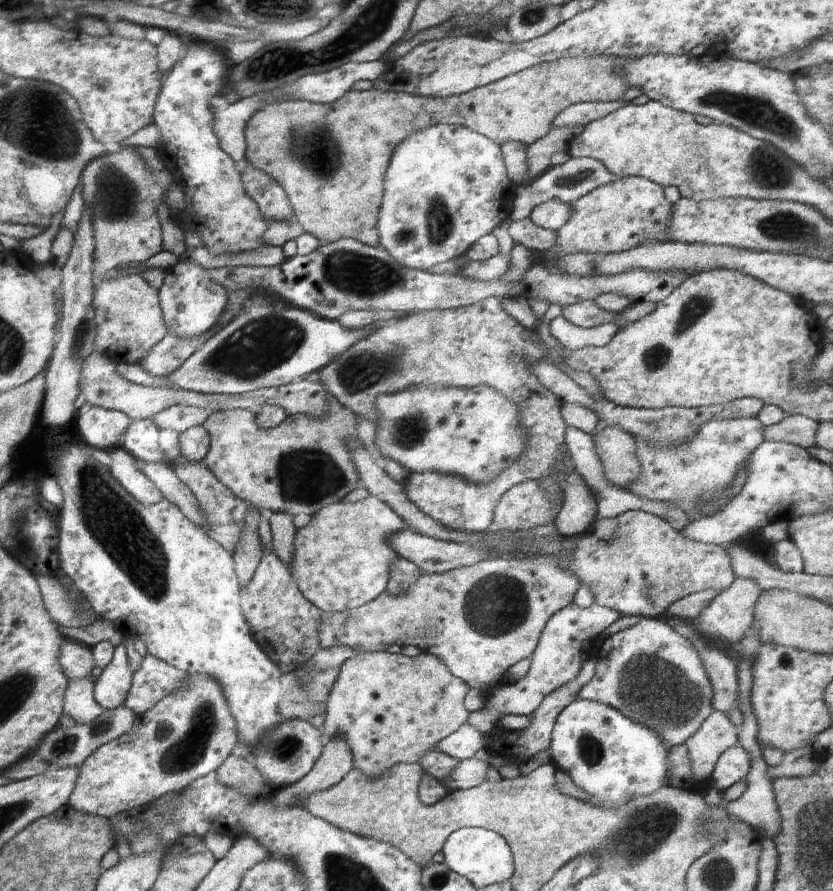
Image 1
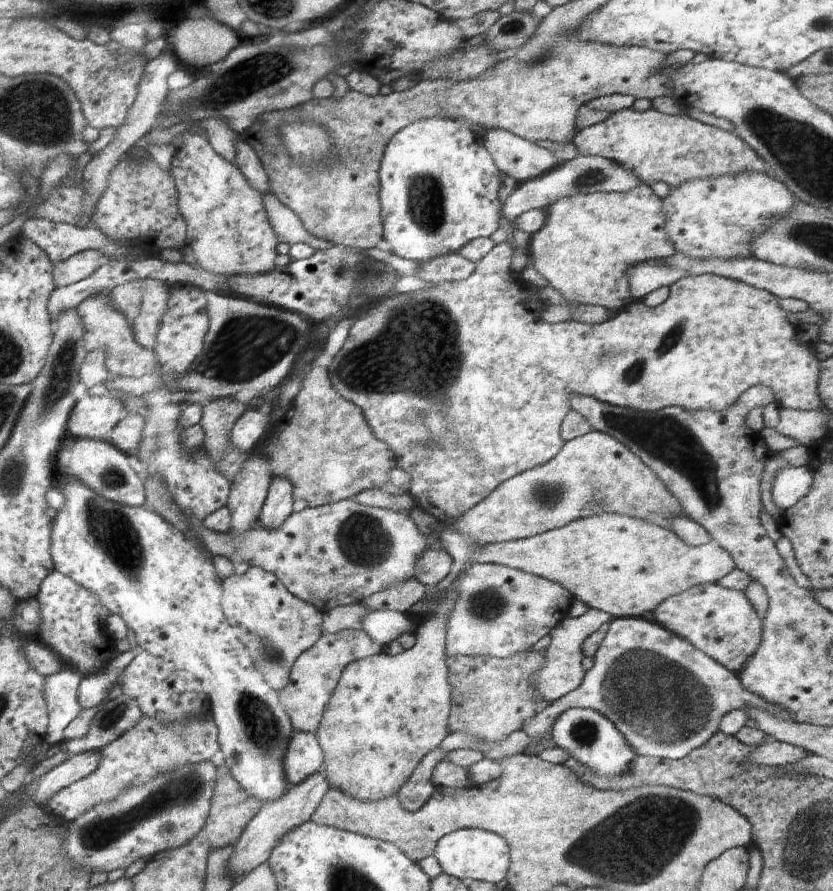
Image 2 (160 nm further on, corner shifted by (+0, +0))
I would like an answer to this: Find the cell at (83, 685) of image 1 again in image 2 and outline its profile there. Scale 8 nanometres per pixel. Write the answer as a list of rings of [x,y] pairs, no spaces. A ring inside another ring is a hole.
[[[60,668],[56,673],[45,675],[44,678],[46,678],[44,696],[50,715],[46,740],[50,746],[62,745],[65,727],[82,710],[77,700],[77,686],[84,676]]]

